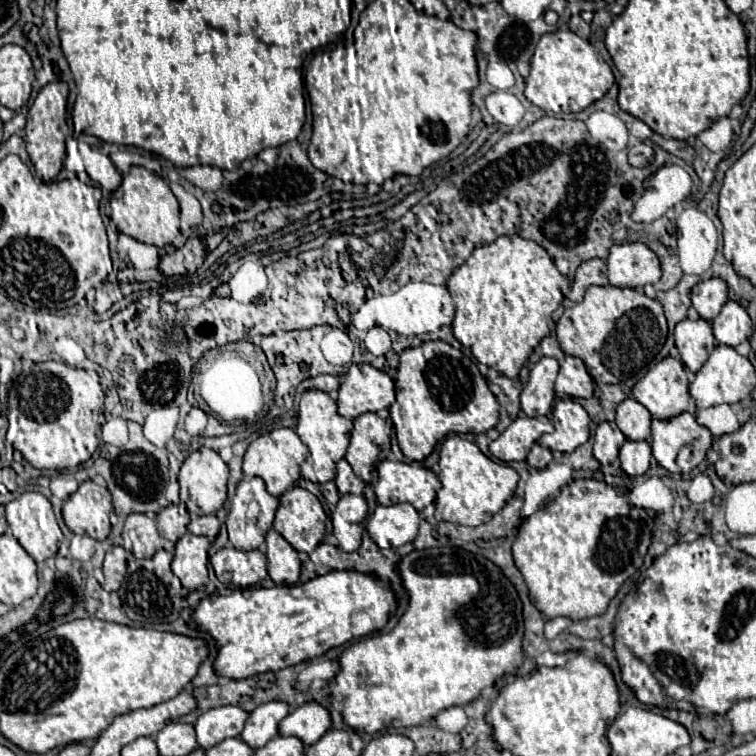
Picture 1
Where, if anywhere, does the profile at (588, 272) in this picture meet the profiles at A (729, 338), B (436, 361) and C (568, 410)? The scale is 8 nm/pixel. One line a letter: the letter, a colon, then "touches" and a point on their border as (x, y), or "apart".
A: apart
B: apart
C: apart

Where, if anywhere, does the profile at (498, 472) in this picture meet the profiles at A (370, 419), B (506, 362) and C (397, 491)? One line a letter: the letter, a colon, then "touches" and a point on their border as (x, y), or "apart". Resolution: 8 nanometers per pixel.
A: apart
B: apart
C: touches (440, 485)

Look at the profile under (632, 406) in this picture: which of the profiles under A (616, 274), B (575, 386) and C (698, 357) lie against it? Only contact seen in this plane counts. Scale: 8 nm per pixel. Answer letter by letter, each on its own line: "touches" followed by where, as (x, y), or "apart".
A: apart
B: apart
C: apart

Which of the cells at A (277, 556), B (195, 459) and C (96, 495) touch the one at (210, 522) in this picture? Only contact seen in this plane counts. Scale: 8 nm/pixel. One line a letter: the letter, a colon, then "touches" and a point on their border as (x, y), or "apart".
A: apart
B: touches (203, 515)
C: apart

